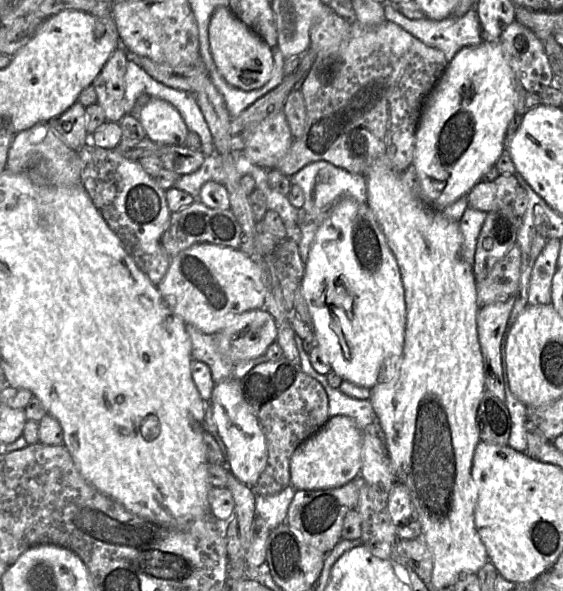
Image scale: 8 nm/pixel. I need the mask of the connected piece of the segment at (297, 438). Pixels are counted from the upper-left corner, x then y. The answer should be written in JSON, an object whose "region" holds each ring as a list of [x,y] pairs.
{"region":[[[284,356],[276,361],[265,361],[255,365],[240,380],[242,394],[258,418],[265,434],[268,460],[258,481],[251,486],[254,495],[274,495],[291,484],[290,460],[297,447],[317,432],[329,419],[327,393],[316,379],[306,374],[301,367]]]}

